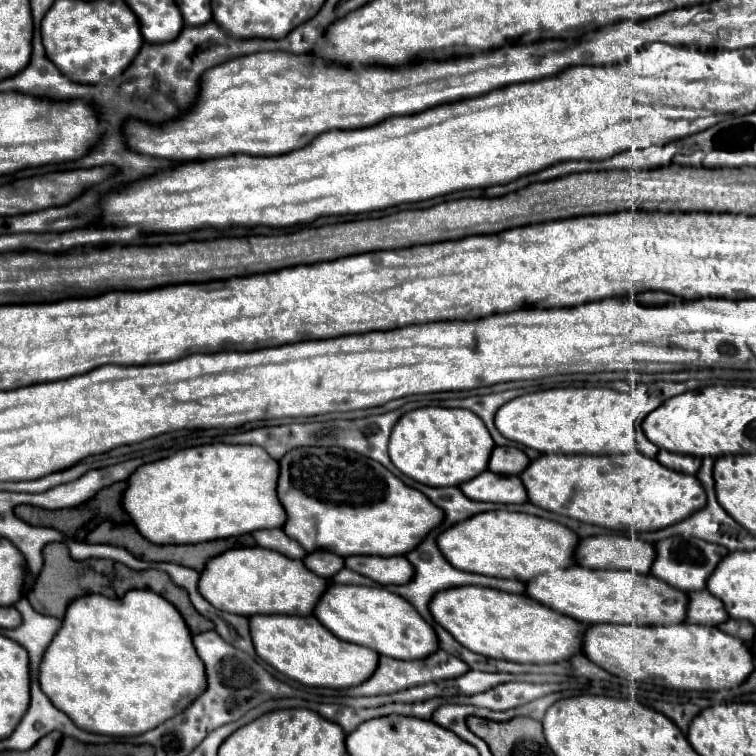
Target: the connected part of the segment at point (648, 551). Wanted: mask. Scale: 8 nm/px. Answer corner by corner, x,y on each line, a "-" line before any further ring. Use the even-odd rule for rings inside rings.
590,536
576,548
576,564
592,570
634,570
650,574
656,548
634,536

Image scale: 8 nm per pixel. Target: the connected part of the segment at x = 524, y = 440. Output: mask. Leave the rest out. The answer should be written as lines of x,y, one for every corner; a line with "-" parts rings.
554,388
524,394
496,412
496,428
508,440
542,454
626,454
634,448
638,408
630,394
610,388

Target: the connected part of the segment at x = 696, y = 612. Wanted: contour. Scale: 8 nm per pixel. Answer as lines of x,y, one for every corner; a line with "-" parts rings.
708,590
690,592
690,616
686,616
686,622
720,626
726,620
728,620
728,612
724,610
722,600
718,600

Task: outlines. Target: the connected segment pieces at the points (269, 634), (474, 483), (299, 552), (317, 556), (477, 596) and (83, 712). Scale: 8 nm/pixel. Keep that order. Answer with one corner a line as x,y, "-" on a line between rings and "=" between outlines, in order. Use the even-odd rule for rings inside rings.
254,616
250,618
250,634
254,636
256,654
276,668
280,674
304,684
304,686
320,686
344,690
362,684
374,674
378,666
378,652
344,642
330,634
316,616
296,618
296,616
=
490,470
478,474
460,486
470,500
496,502
496,504
524,504
528,500
524,484
518,476
500,476
=
272,528
272,530
258,530
252,534
258,542
258,546
262,548
270,548
276,550
288,558
296,558
296,560
304,560
306,550
296,542
290,540
290,536
286,536
286,532
282,528
=
312,552
304,560
306,568
310,568
314,574
330,580
334,574
338,574
344,568
344,558
334,556
332,552
=
460,586
440,592
430,602
434,620
446,628
462,646
486,658
518,664
554,664
582,650
586,624
554,612
524,594
504,594
482,586
=
130,590
122,598
106,598
100,594
88,594
88,596
76,598
68,606
66,618
62,620
62,628
50,642
50,648
44,652
44,658
40,664
40,686
46,692
46,696
50,696
50,702
58,710
66,712
70,716
70,720
74,720
74,724
78,724
78,728
82,728
86,732
94,732
94,734
108,734
108,736
128,736
128,734
134,736
134,734
148,732
150,728
156,728
158,724
162,724
162,720
170,720
170,716
174,716
174,714
182,712
186,706
190,706
194,702
194,698
198,698
206,688
206,668
204,668
202,660
198,658
198,654
194,652
192,634
190,634
184,618
174,608
174,604
170,604
160,594
156,594
152,590

